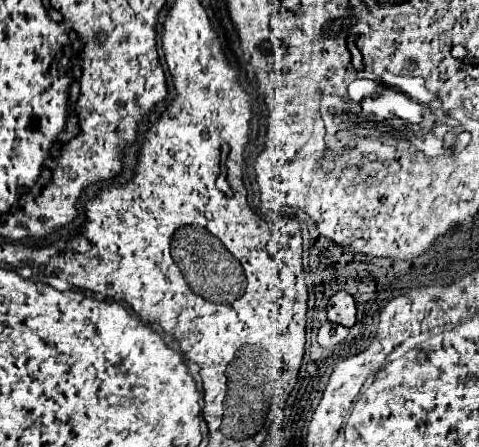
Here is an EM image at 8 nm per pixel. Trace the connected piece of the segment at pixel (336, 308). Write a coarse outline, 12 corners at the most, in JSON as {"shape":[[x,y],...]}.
{"shape":[[338,291],[328,301],[328,321],[352,327],[356,303]]}

